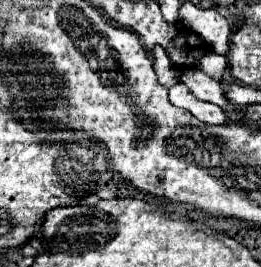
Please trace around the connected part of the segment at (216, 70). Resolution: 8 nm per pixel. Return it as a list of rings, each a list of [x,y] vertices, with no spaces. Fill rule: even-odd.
[[[205,50],[205,54],[201,54],[201,58],[199,58],[199,66],[195,66],[195,68],[205,72],[207,76],[211,76],[215,82],[221,82],[223,74],[227,70],[227,58],[213,50]]]

